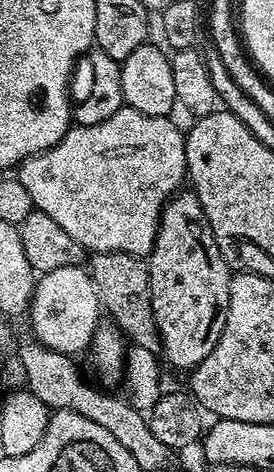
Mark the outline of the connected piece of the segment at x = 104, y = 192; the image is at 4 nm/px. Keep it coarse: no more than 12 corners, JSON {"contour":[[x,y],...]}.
{"contour":[[124,104],[19,163],[84,251],[150,255],[185,134]]}

